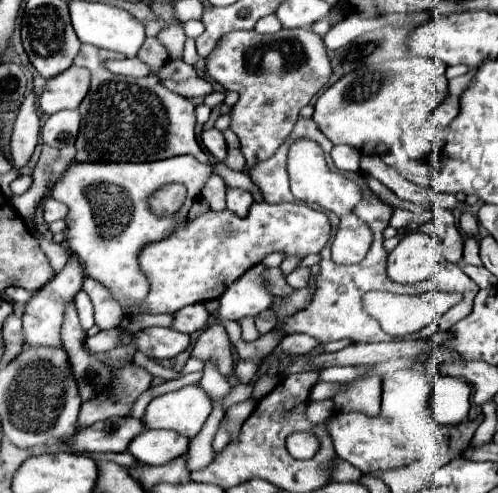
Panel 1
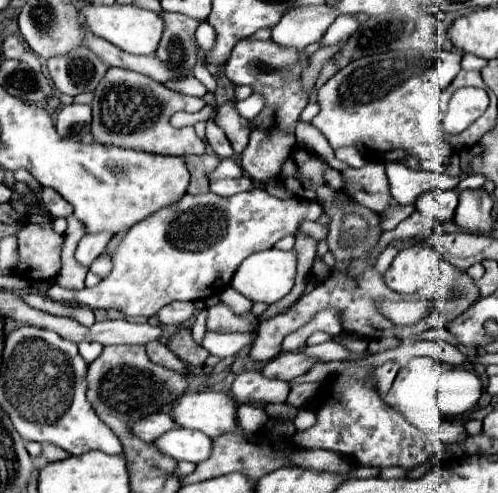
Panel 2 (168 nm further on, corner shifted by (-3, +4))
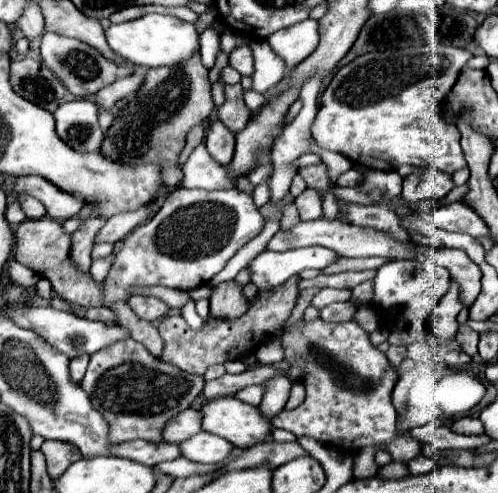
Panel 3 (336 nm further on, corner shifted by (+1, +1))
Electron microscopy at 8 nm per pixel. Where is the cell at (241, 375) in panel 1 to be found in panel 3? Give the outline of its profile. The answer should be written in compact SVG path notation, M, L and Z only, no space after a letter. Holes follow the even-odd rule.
M248 386L248 388L240 390L240 392L236 392L234 396L236 396L238 400L246 402L246 404L258 406L258 404L260 404L260 400L262 400L262 396L264 396L264 390L262 390L262 386Z

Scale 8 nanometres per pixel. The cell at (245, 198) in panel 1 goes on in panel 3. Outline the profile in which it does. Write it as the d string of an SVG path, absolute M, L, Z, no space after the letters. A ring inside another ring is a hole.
M200 144L188 162L182 166L184 188L202 188L202 190L226 190L234 188L234 182L228 176L228 170L220 166L212 156L208 154L206 146Z

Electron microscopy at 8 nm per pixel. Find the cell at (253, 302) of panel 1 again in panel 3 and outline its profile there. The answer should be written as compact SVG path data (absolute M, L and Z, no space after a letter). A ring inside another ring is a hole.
M310 246L310 248L294 248L286 252L270 252L264 250L250 262L250 280L258 286L258 292L274 290L276 286L284 284L290 276L306 268L322 270L340 258L338 252L332 252L324 246Z

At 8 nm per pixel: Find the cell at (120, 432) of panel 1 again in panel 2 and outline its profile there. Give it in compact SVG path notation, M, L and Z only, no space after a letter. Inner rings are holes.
M160 411L160 413L152 413L148 417L142 417L142 421L134 421L130 425L130 433L134 437L150 443L150 441L158 439L162 433L166 433L166 431L170 431L174 427L176 425L174 425L172 417L168 413L164 413L164 411Z

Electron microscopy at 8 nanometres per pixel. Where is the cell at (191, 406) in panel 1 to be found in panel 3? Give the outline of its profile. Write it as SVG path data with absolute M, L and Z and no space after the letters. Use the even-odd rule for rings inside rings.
M234 396L206 402L200 412L204 414L202 428L210 434L222 436L238 448L264 442L272 434L272 424L260 414L258 408L236 400Z

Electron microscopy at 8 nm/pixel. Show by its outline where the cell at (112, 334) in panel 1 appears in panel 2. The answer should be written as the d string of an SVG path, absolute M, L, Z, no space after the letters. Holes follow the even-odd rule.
M82 341L78 347L80 347L80 355L84 357L86 363L92 363L102 353L102 345L96 341Z

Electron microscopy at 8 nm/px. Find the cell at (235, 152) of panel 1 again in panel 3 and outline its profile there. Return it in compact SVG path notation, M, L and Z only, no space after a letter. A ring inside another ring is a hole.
M228 84L226 86L226 102L218 108L218 118L228 124L228 128L236 134L240 132L248 120L250 120L250 110L244 104L244 90L240 84Z

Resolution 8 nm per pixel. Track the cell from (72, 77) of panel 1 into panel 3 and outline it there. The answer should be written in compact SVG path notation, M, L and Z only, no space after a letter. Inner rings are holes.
M46 32L42 42L40 42L40 52L42 52L42 60L44 64L56 72L56 76L62 80L62 84L80 98L90 98L94 96L98 90L102 90L104 86L112 84L116 78L124 78L134 74L134 70L130 66L116 66L110 60L106 60L104 56L100 56L100 52L96 52L96 48L92 48L90 44L84 44L82 40L76 38L66 38L60 36L56 32Z

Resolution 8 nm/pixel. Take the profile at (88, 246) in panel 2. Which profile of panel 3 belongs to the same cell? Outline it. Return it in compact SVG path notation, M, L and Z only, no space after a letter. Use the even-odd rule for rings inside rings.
M146 204L144 208L132 210L132 212L120 212L116 216L112 216L106 226L98 232L96 242L118 242L122 238L126 238L136 226L144 224L148 220L148 216L152 214L152 204Z

